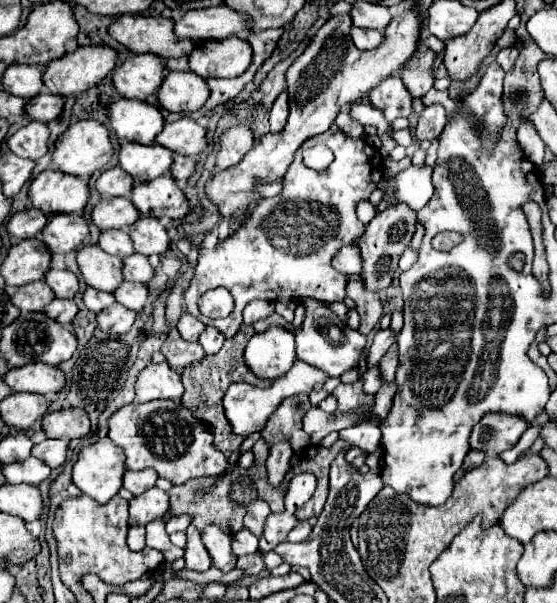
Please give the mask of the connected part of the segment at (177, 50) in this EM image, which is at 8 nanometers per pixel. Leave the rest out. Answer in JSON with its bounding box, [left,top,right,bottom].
[109,16,197,58]

